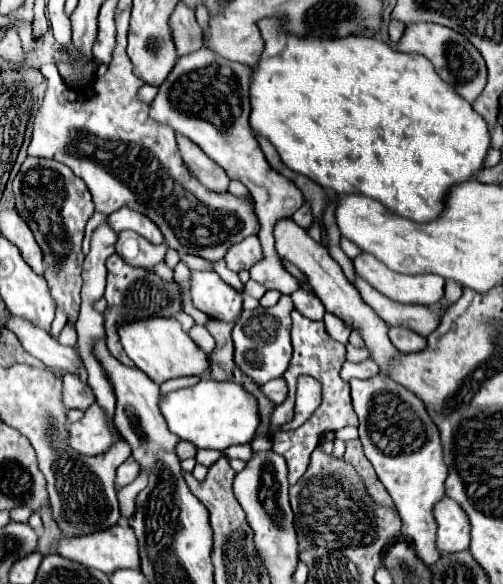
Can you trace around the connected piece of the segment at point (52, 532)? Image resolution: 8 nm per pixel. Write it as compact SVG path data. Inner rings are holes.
M45 504L45 506L39 510L39 514L41 514L41 518L43 518L45 532L43 532L43 536L39 538L37 550L39 550L41 554L49 554L49 552L53 552L53 546L55 546L55 540L57 540L57 530L59 530L59 526L57 526L55 520L51 518L51 506L49 506L49 504Z

